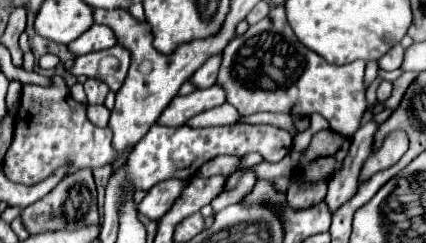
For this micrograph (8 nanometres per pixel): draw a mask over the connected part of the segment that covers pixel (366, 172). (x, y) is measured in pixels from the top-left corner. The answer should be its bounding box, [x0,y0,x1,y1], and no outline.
[358,131,408,183]

